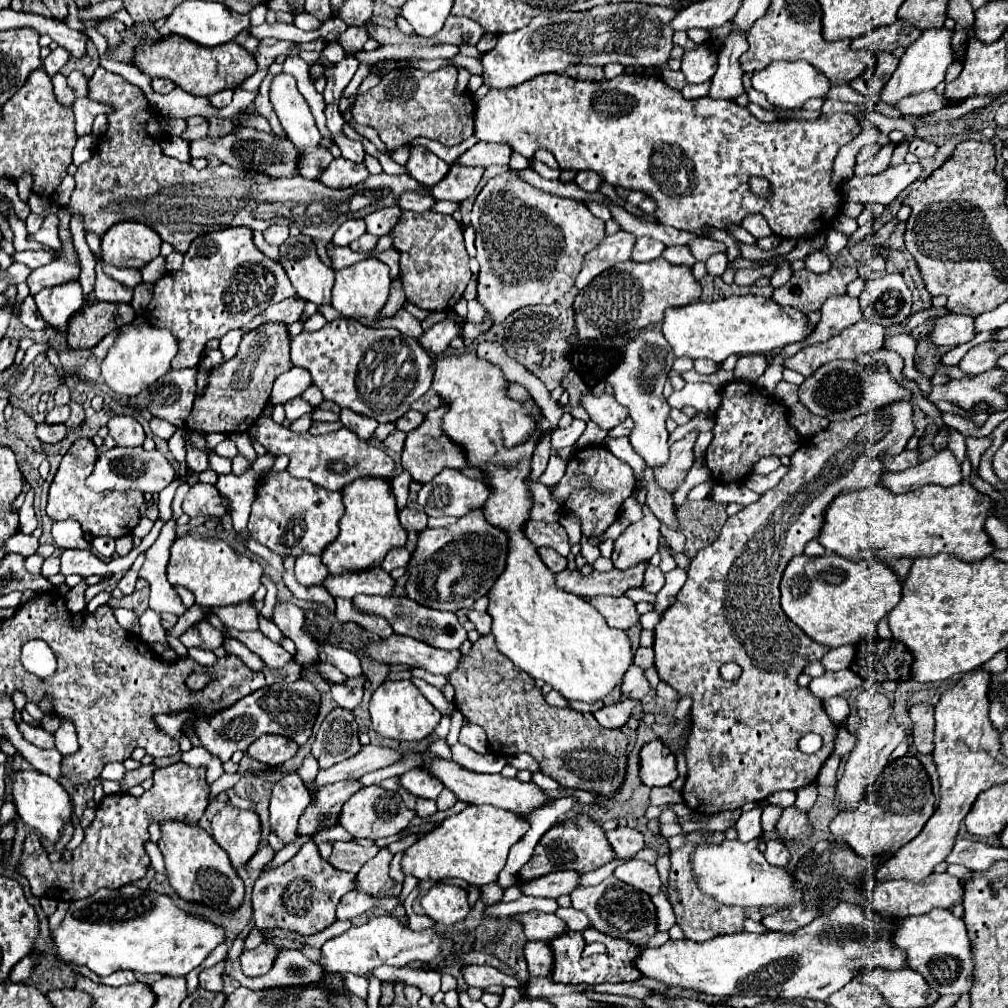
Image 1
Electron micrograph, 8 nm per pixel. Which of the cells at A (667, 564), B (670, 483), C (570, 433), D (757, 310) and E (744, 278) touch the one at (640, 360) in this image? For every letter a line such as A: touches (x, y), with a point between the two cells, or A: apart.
A: apart
B: touches (667, 460)
C: apart
D: touches (667, 341)
E: apart

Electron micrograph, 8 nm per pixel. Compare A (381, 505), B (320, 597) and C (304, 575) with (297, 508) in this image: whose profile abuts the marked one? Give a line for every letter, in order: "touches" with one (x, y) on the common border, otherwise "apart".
A: touches (337, 524)
B: touches (289, 554)
C: touches (307, 553)

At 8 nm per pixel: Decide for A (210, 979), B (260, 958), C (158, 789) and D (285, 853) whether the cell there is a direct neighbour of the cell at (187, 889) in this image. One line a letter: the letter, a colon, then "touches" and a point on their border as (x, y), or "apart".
A: apart
B: apart
C: touches (178, 821)
D: apart

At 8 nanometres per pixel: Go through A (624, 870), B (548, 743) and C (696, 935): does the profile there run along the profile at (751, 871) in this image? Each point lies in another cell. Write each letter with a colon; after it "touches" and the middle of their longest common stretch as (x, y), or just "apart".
A: apart
B: apart
C: touches (697, 882)

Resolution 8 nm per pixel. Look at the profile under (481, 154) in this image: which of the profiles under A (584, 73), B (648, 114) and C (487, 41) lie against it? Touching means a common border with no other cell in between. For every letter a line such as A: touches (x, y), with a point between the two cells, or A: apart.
A: apart
B: touches (499, 142)
C: apart

